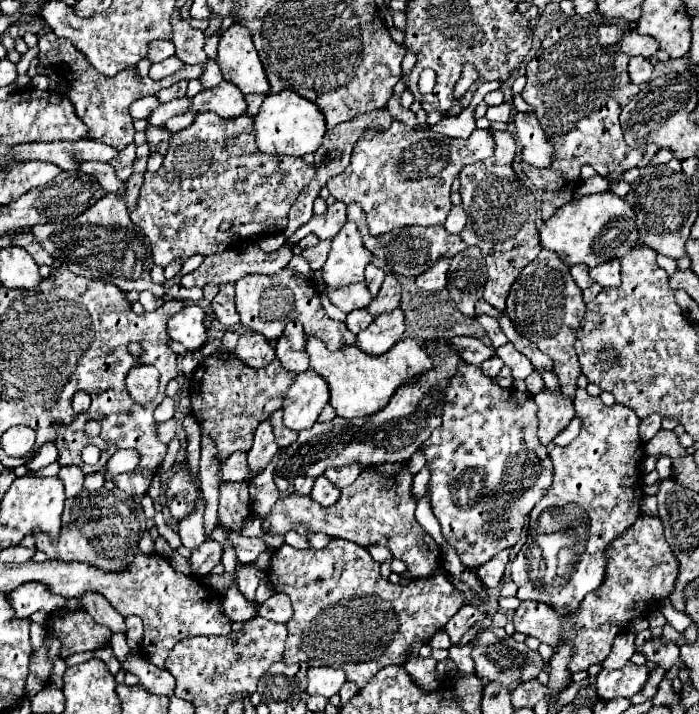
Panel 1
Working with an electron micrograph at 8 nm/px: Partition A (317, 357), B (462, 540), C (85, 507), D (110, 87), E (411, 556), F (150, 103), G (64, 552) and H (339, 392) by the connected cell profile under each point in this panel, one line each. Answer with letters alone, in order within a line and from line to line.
A H
B
C G
D
E
F

